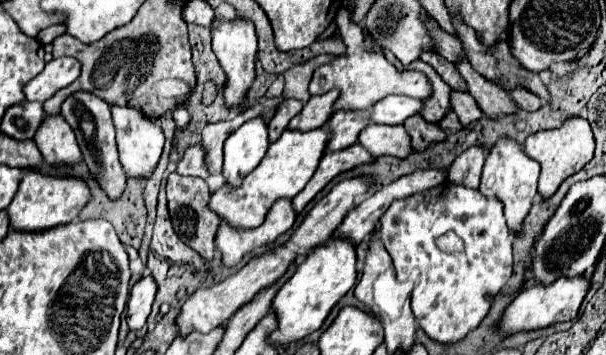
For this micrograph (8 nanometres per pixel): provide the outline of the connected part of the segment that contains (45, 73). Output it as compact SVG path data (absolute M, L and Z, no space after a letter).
M72 56L54 58L46 64L46 68L26 84L24 94L26 100L46 102L52 94L66 88L80 76L80 62Z

